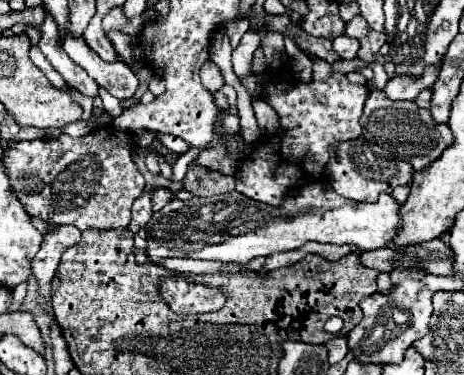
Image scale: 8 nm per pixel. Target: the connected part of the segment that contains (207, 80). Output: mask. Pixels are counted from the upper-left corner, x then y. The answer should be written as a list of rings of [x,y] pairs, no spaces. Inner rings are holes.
[[[206,61],[200,69],[200,79],[202,79],[202,85],[210,91],[210,93],[216,93],[222,89],[224,85],[224,77],[218,69],[218,65],[214,61]]]

